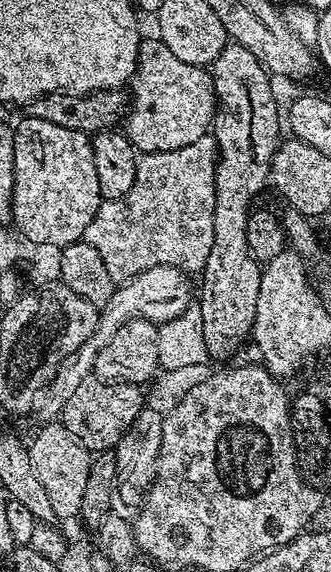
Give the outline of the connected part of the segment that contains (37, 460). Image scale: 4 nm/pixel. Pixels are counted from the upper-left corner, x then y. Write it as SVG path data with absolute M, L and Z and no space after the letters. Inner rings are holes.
M50 421L29 442L31 464L34 465L38 479L43 489L49 494L50 505L53 506L56 519L76 519L81 511L82 498L88 484L92 465L92 453L86 448L74 433L64 426L63 422Z

